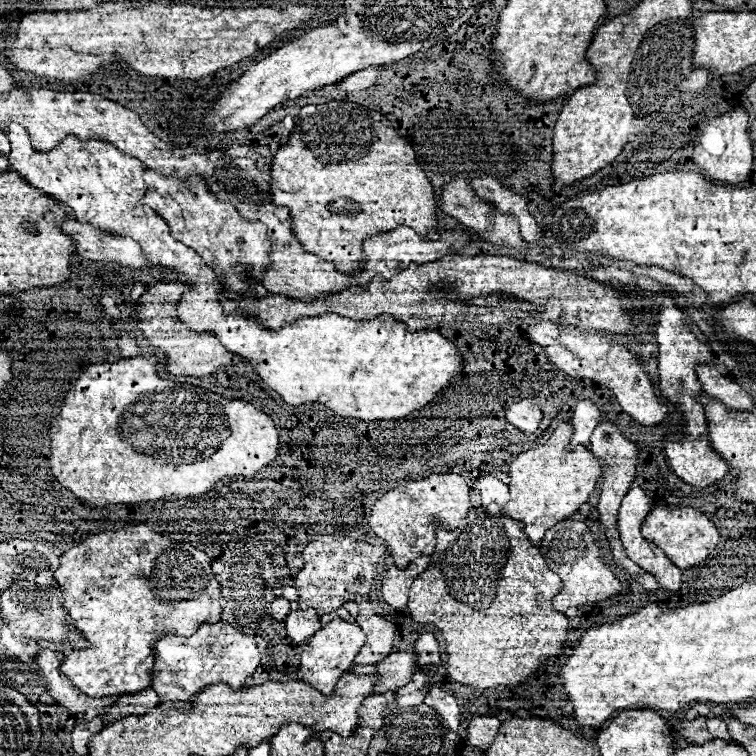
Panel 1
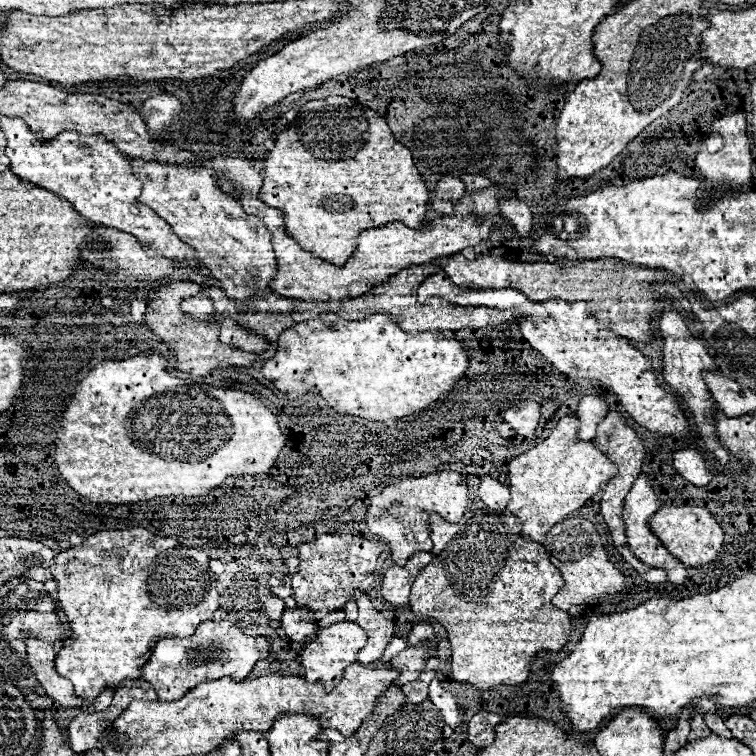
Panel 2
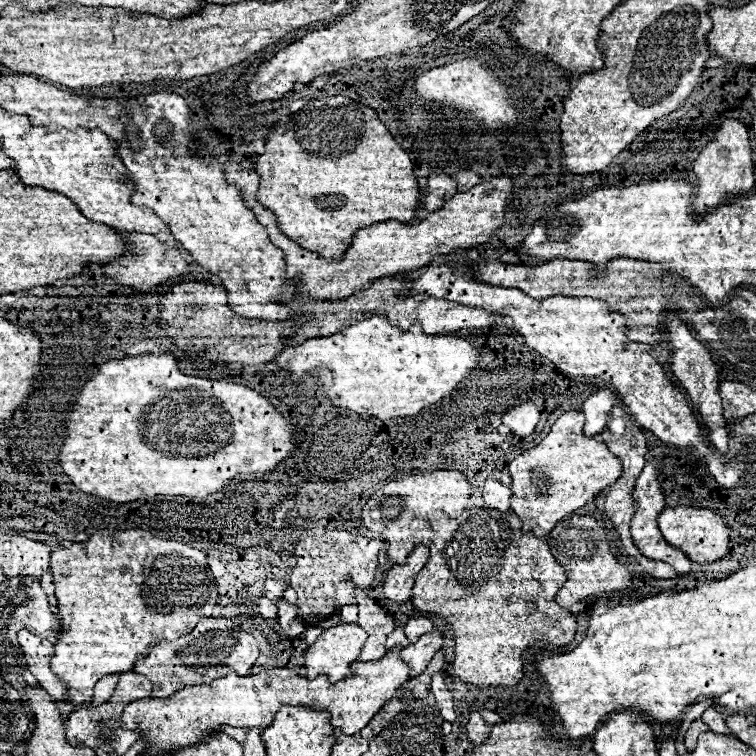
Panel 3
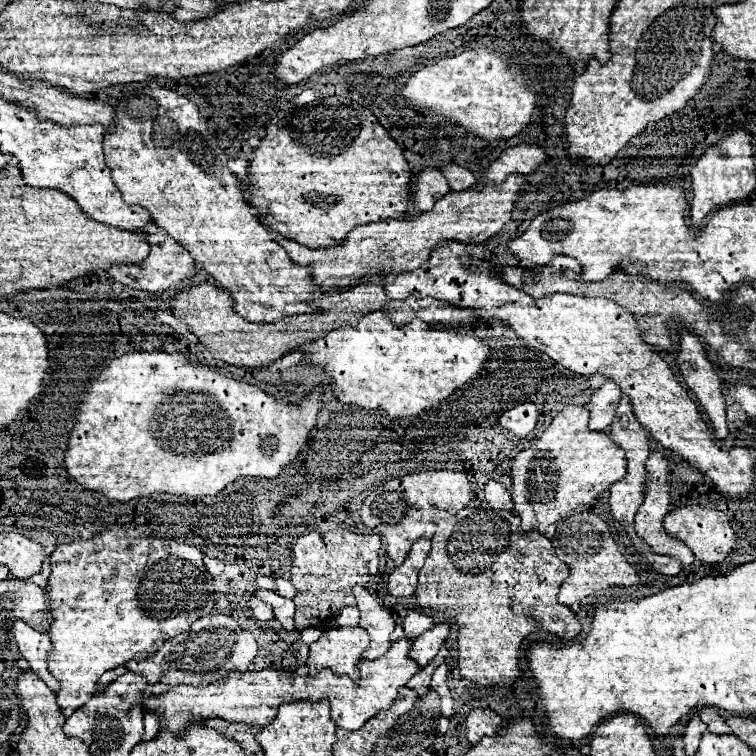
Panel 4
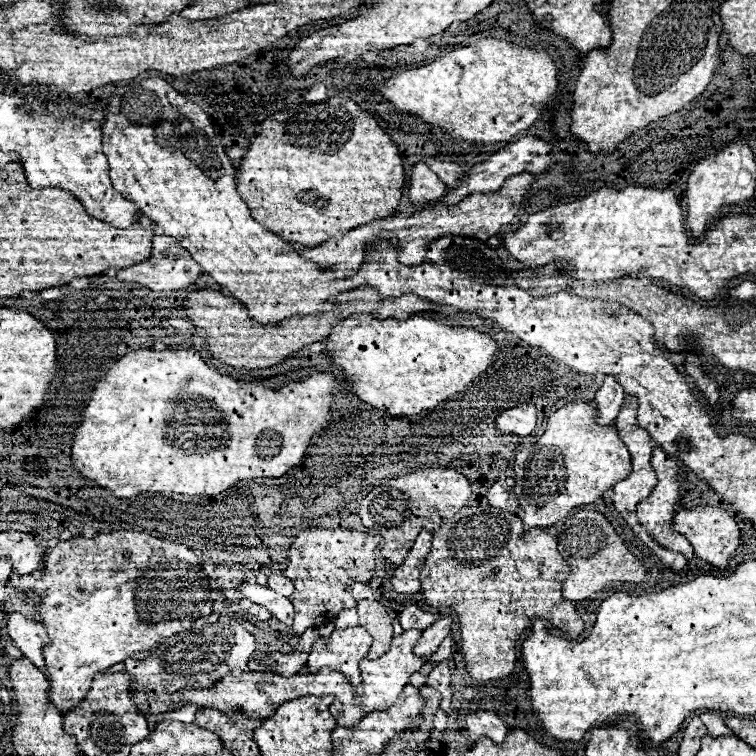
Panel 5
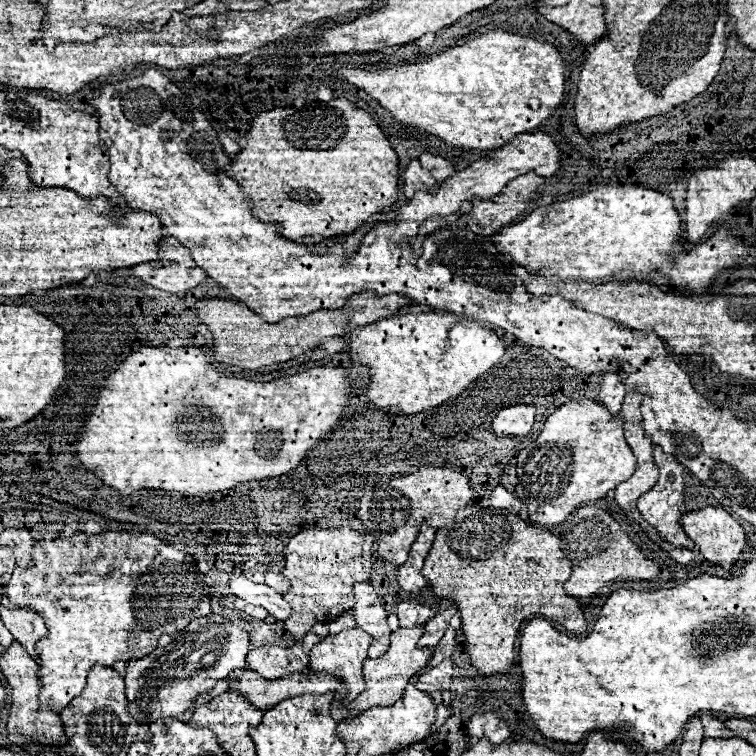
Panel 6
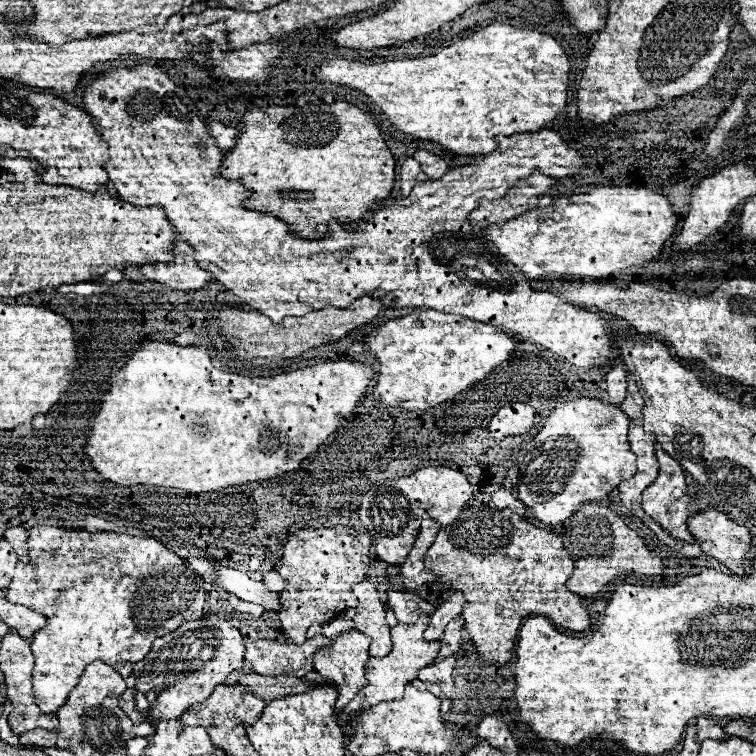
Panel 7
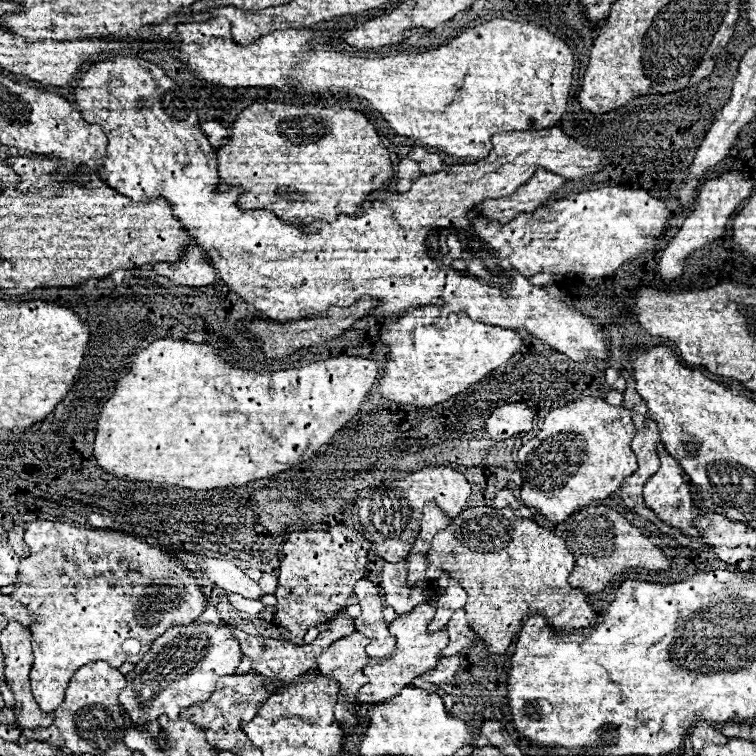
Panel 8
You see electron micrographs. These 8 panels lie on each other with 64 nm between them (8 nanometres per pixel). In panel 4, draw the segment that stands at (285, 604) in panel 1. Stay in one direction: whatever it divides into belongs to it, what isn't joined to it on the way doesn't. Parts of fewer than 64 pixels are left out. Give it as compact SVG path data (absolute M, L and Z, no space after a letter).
M252 598L246 602L256 619L262 622L270 622L274 618L272 607L264 602L260 602L258 598Z

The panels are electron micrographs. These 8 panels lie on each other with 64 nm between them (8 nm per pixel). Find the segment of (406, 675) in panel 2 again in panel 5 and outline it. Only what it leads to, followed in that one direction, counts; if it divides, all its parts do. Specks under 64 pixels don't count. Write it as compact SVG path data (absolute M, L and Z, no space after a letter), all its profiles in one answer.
M442 616L440 620L436 620L434 624L430 624L422 638L418 640L418 644L414 646L414 652L420 654L420 656L432 656L436 652L436 648L440 646L440 642L448 636L450 632L450 626L452 626L452 616Z

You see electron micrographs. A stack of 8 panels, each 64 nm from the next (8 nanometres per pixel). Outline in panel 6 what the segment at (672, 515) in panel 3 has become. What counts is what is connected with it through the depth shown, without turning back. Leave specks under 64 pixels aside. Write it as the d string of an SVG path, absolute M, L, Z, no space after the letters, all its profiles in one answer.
M706 506L702 510L686 512L682 516L682 528L694 540L696 548L702 552L702 556L706 560L720 564L726 570L732 570L732 566L736 566L736 562L738 562L738 558L742 554L742 548L746 544L746 532L744 532L744 528L724 508Z

